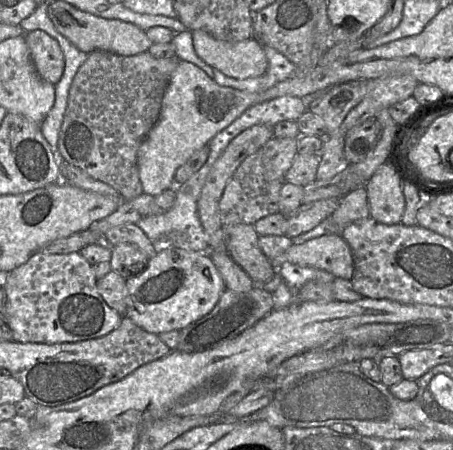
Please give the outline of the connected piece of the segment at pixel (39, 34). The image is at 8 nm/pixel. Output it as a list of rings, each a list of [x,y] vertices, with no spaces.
[[[43,30],[25,33],[30,58],[39,76],[57,84],[64,71],[64,55],[59,43]]]

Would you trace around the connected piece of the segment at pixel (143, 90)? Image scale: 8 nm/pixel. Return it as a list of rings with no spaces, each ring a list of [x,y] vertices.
[[[106,51],[90,53],[76,72],[57,148],[70,164],[95,180],[113,187],[123,200],[143,194],[138,150],[157,123],[162,99],[179,59],[155,58],[148,52],[121,56]]]

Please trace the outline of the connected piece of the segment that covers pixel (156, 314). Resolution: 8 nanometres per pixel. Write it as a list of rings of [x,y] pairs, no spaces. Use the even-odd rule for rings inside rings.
[[[176,247],[159,249],[159,251],[154,257],[149,258],[146,269],[140,275],[126,280],[126,287],[127,287],[127,311],[126,316],[124,317],[129,318],[130,320],[132,320],[133,323],[135,323],[137,326],[144,329],[145,331],[156,335],[159,335],[163,332],[169,332],[172,330],[180,331],[189,324],[199,320],[200,318],[211,312],[211,310],[217,304],[221,293],[224,291],[224,289],[226,289],[224,281],[219,272],[217,271],[209,254],[206,254],[205,252],[186,251]]]

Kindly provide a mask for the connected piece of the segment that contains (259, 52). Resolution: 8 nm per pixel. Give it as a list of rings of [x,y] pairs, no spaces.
[[[204,30],[192,32],[193,47],[196,54],[208,65],[222,72],[228,77],[236,79],[256,78],[265,74],[268,59],[264,48],[256,39],[240,42],[229,42],[215,38]]]

